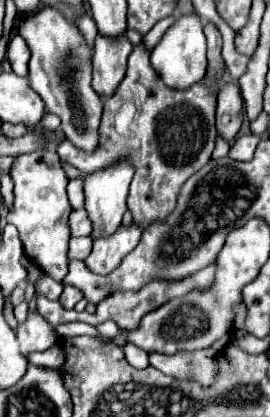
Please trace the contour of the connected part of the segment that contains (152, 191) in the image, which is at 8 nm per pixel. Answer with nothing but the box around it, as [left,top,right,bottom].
[58,45,216,227]

